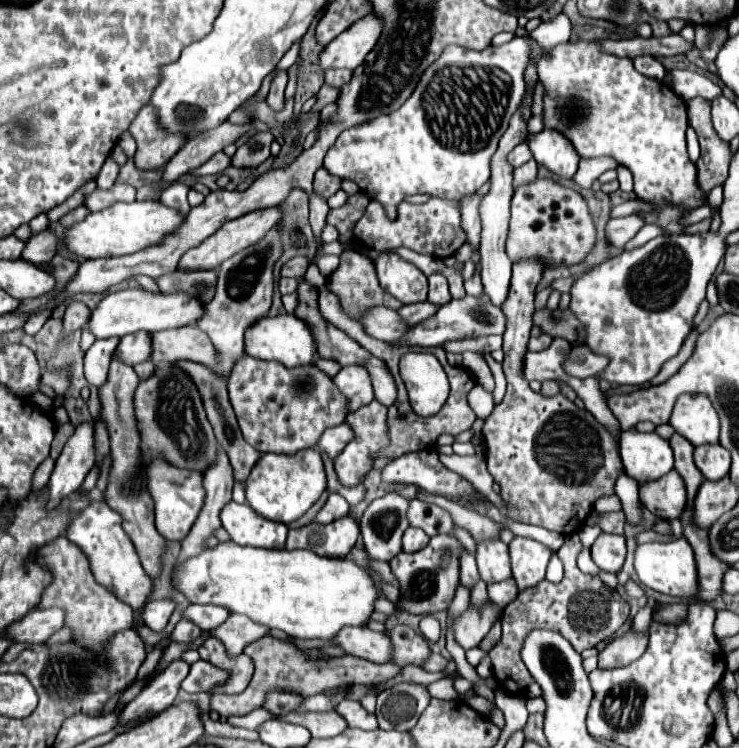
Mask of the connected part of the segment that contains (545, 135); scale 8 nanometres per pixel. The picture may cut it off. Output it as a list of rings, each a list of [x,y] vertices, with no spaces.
[[[543,129],[541,133],[529,137],[527,143],[539,165],[547,167],[553,175],[573,179],[581,157],[561,133],[553,129]]]

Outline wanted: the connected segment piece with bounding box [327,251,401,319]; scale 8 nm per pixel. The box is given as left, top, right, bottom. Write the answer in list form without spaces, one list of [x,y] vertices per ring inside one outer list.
[[[343,251],[339,259],[341,259],[341,263],[339,263],[339,267],[329,275],[327,287],[341,299],[343,311],[345,311],[349,317],[357,319],[357,317],[361,317],[363,311],[367,311],[367,309],[371,309],[371,307],[375,307],[375,305],[385,305],[385,307],[389,307],[389,309],[399,309],[399,307],[401,307],[401,303],[399,303],[393,295],[389,295],[387,291],[383,291],[383,289],[379,287],[377,273],[375,273],[375,265],[373,265],[373,261],[371,261],[369,257],[365,257],[365,255],[359,253],[359,251]]]

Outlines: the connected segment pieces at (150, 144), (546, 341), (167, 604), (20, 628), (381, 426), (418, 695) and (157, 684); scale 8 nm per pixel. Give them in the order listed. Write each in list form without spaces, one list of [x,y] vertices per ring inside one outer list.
[[[149,105],[141,107],[129,131],[137,141],[135,163],[139,169],[163,167],[169,161],[169,157],[177,153],[177,149],[183,145],[183,139],[185,139],[181,133],[165,133],[157,125],[155,111]]]
[[[539,335],[539,337],[531,337],[527,345],[527,351],[543,351],[551,345],[551,337],[549,335]]]
[[[161,599],[161,601],[151,601],[143,607],[143,623],[153,629],[153,631],[163,631],[169,617],[173,613],[173,601]]]
[[[35,609],[29,611],[21,621],[15,621],[7,627],[5,639],[11,643],[45,643],[55,631],[63,627],[65,611],[63,609]]]
[[[373,399],[369,405],[363,405],[361,409],[347,415],[347,423],[351,425],[355,437],[335,459],[335,471],[337,471],[337,477],[343,485],[357,485],[363,479],[363,475],[367,471],[371,471],[371,465],[375,461],[375,453],[389,443],[385,419],[387,419],[387,407],[381,405],[377,399]]]
[[[399,683],[377,695],[377,719],[385,731],[411,731],[419,715],[429,705],[429,693],[423,685]]]
[[[181,659],[173,661],[165,671],[161,671],[147,689],[143,689],[131,703],[125,705],[125,709],[119,715],[117,727],[127,725],[131,721],[143,721],[149,717],[159,715],[161,711],[169,709],[177,697],[181,681],[187,677],[189,665]]]

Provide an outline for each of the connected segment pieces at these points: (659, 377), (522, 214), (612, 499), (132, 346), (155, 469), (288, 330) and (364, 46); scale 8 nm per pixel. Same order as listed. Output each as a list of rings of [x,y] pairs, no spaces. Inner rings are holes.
[[[693,328],[691,333],[686,338],[679,353],[675,357],[665,362],[660,372],[650,381],[652,386],[655,386],[667,381],[690,358],[690,356],[693,353],[695,342],[698,338],[698,335],[699,334],[697,329]]]
[[[535,179],[529,185],[517,187],[511,201],[511,221],[509,221],[509,235],[507,235],[507,255],[511,261],[527,259],[527,257],[541,257],[545,265],[573,265],[585,259],[595,243],[595,225],[587,211],[583,197],[573,191],[565,189],[551,179]]]
[[[616,494],[604,496],[595,502],[593,509],[599,513],[620,511],[622,503]]]
[[[145,331],[123,337],[115,349],[115,359],[123,361],[125,365],[147,361],[149,355],[151,355],[151,339],[149,339],[149,333]]]
[[[151,457],[151,463],[145,467],[147,473],[147,489],[155,501],[155,527],[157,531],[169,539],[169,541],[181,541],[193,527],[203,501],[205,501],[205,489],[203,489],[203,475],[191,469],[177,469],[175,465],[169,465],[169,461]]]
[[[277,315],[277,317],[261,317],[247,333],[245,333],[245,353],[263,359],[263,361],[279,361],[285,367],[301,367],[311,365],[317,359],[317,349],[313,335],[305,321],[295,315]]]
[[[373,13],[353,23],[345,33],[335,37],[319,55],[317,65],[321,71],[327,69],[355,69],[367,57],[367,53],[375,47],[381,35],[381,21]]]

